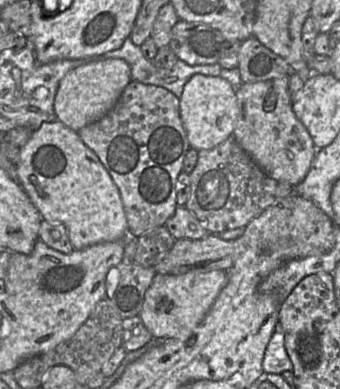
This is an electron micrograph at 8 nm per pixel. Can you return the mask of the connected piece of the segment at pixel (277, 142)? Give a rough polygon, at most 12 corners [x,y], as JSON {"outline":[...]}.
{"outline":[[289,74],[236,88],[233,136],[292,186],[317,148]]}

